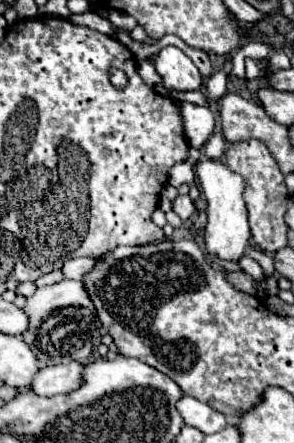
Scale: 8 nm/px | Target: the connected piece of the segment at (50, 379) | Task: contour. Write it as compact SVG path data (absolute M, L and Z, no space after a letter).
M78 361L44 367L38 371L38 377L34 377L32 391L36 395L42 395L42 397L52 397L58 393L70 393L84 383L82 381L82 369L84 369L84 365Z

